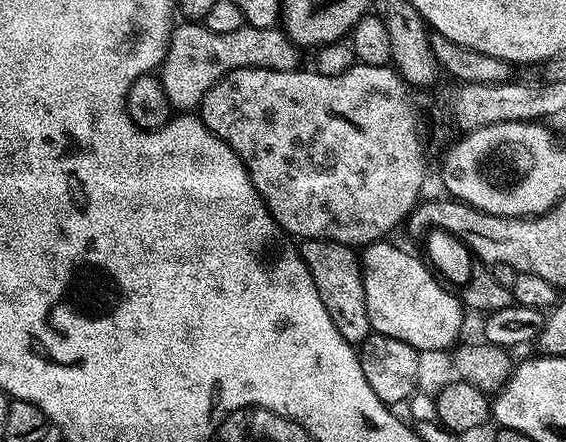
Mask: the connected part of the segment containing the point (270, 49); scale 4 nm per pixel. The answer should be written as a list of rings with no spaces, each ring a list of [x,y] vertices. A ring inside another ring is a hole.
[[[200,22],[174,26],[169,48],[159,68],[159,78],[174,112],[189,113],[200,108],[203,97],[227,73],[244,67],[272,71],[296,71],[299,48],[290,41],[280,26],[235,29],[235,33],[211,33]]]

